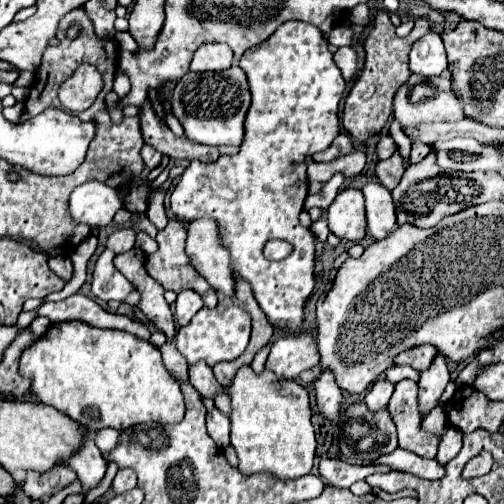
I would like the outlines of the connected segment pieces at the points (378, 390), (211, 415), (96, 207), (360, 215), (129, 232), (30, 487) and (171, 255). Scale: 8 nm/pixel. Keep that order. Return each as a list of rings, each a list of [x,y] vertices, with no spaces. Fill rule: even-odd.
[[[382,378],[376,380],[374,386],[370,388],[370,392],[364,398],[368,410],[378,412],[380,408],[386,408],[388,406],[388,400],[392,396],[392,390],[394,390],[394,384],[390,384],[388,380],[382,380]]]
[[[214,408],[212,412],[208,412],[206,416],[206,426],[208,426],[208,434],[210,438],[220,446],[226,448],[230,444],[230,420],[218,412],[218,408]]]
[[[96,180],[74,188],[68,202],[68,214],[72,220],[76,220],[76,224],[88,224],[90,228],[108,226],[120,208],[122,202],[116,190]]]
[[[346,188],[338,192],[336,200],[326,212],[328,228],[344,240],[358,242],[366,234],[366,212],[364,212],[364,194],[356,188]]]
[[[132,228],[117,230],[108,238],[106,248],[112,250],[114,254],[122,254],[122,252],[134,248],[134,238],[136,238],[136,232]]]
[[[56,466],[54,470],[46,472],[46,474],[28,472],[28,478],[26,478],[22,490],[30,496],[30,500],[40,500],[44,496],[52,496],[52,494],[60,492],[62,488],[70,486],[74,480],[76,480],[76,474],[70,468]]]
[[[172,218],[170,222],[168,222],[168,226],[164,228],[164,230],[160,230],[158,232],[158,236],[156,236],[156,242],[158,242],[158,252],[156,254],[146,254],[146,272],[154,278],[154,280],[158,280],[166,290],[172,290],[172,292],[176,292],[176,294],[180,294],[182,290],[194,290],[194,292],[198,292],[200,296],[202,296],[202,300],[204,300],[204,306],[208,306],[208,308],[216,308],[216,304],[218,304],[218,300],[216,300],[216,292],[210,288],[210,284],[192,268],[192,264],[190,264],[190,260],[188,260],[188,256],[186,256],[186,252],[184,252],[184,240],[186,240],[186,226],[180,222],[180,220],[176,220],[176,218]]]

